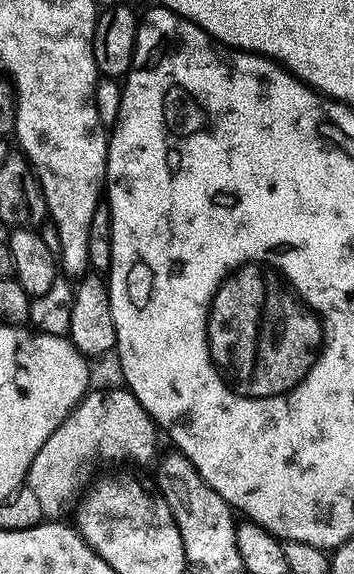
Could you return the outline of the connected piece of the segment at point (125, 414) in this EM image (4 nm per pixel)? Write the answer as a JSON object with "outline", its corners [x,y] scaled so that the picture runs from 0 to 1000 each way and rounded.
{"outline":[[[322,674],[316,678],[260,679],[223,699],[223,704],[201,716],[198,723],[164,740],[158,751],[127,767],[124,777],[90,801],[82,826],[71,841],[96,857],[113,875],[121,901],[141,906],[172,904],[172,899],[198,882],[218,876],[229,862],[232,826],[260,826],[285,819],[294,805],[339,805],[345,801],[407,801],[435,780],[435,753],[441,742],[424,725],[393,704],[364,678]]]}

